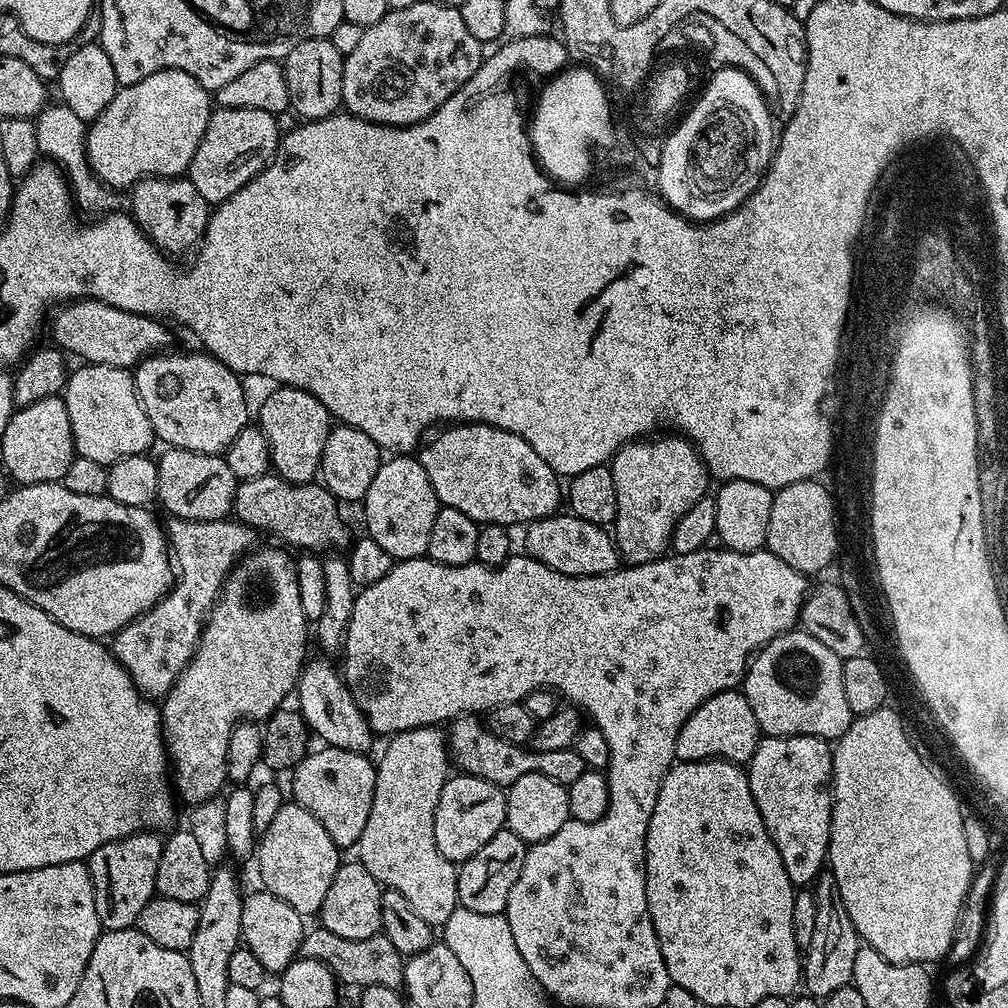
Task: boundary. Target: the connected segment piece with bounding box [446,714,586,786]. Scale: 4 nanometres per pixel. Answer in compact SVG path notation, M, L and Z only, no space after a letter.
M465 714L457 716L451 721L446 732L446 744L450 749L450 760L456 764L461 773L477 776L501 786L518 782L522 774L546 774L554 778L554 782L562 785L573 784L582 778L586 770L584 759L576 753L575 747L554 750L553 752L534 752L519 744L512 744L509 740L495 736L483 723L480 724L475 715Z

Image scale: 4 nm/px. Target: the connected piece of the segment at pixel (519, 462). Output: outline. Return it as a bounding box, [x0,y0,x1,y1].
[418,422,562,526]

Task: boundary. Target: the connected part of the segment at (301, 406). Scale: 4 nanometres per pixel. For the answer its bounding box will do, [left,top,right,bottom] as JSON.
[258,386,334,484]

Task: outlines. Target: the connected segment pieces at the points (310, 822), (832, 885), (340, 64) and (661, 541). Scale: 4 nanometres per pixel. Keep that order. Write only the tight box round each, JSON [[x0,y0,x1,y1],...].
[[254,802,342,918],[802,871,862,998],[282,39,344,121],[610,435,709,565]]

